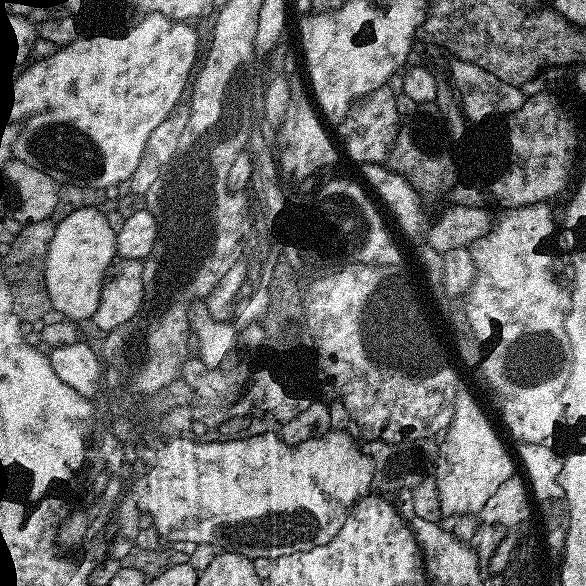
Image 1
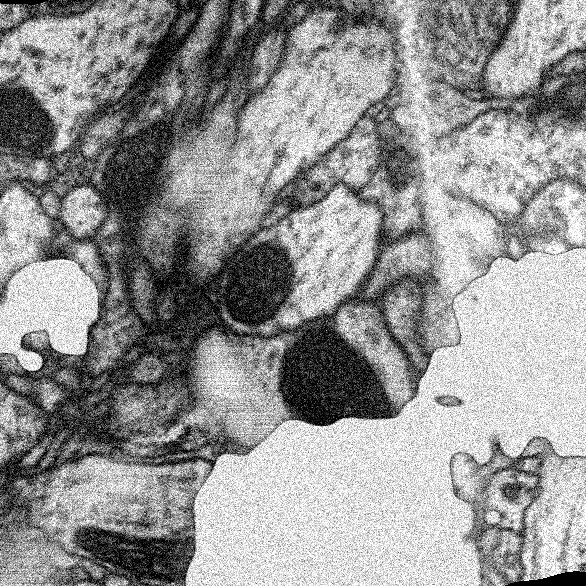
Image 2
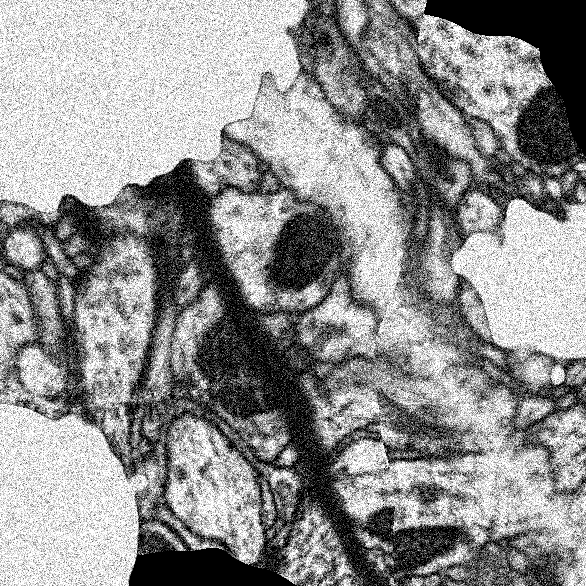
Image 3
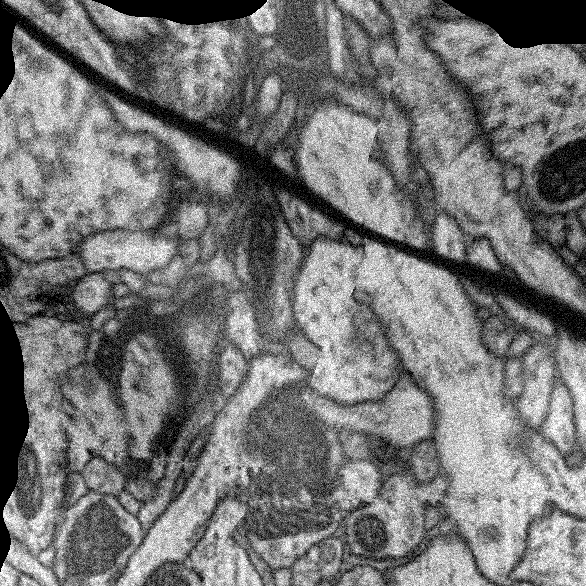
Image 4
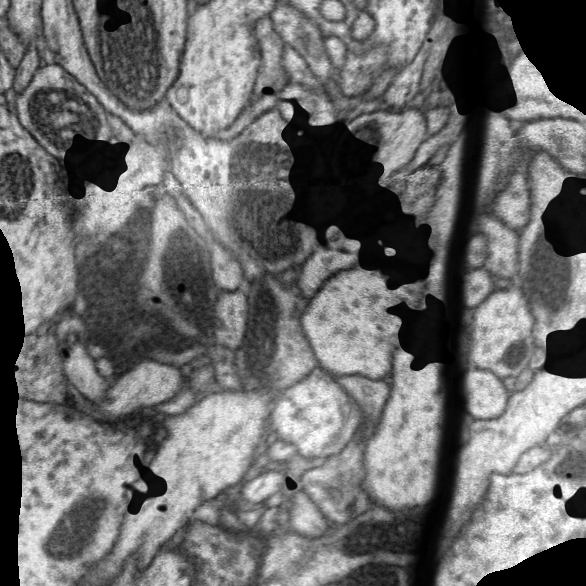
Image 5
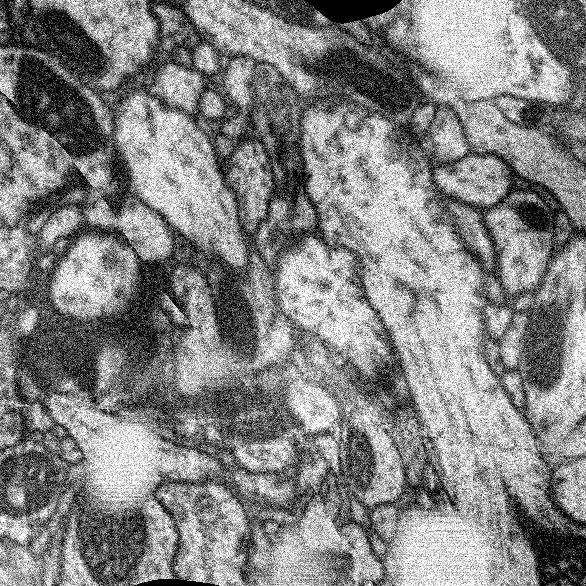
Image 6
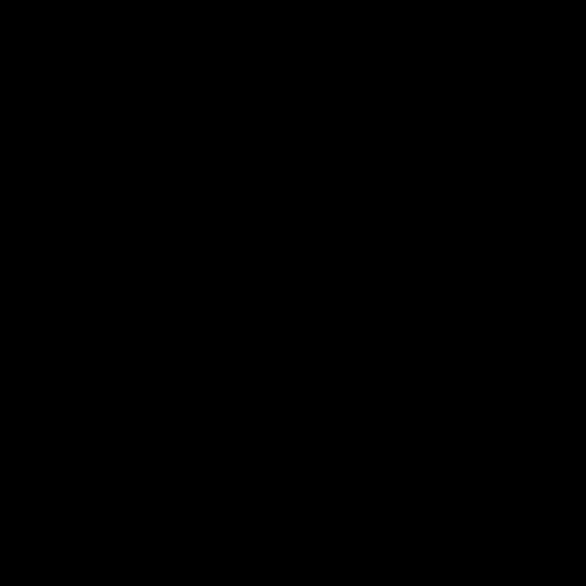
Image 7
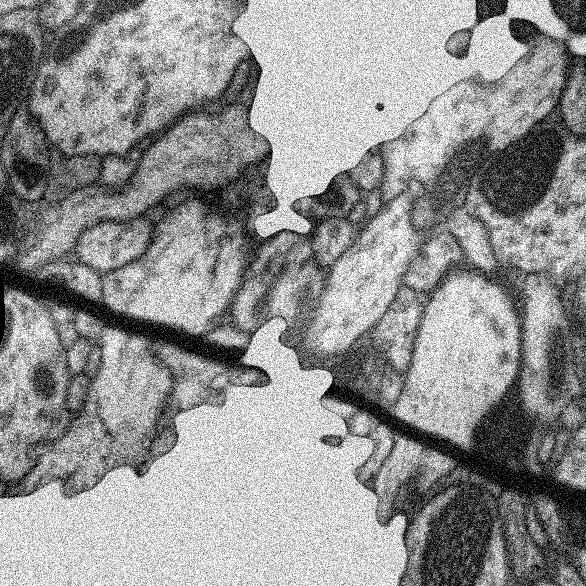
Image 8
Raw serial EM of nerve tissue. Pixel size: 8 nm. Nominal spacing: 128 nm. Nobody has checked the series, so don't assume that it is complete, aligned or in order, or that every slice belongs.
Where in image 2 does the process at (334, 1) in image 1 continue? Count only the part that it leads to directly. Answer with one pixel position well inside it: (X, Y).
(355, 3)

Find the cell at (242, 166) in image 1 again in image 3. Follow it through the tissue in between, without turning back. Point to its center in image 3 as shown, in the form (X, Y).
(396, 163)

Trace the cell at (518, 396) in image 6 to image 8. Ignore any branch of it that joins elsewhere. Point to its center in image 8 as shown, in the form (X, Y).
(77, 394)

